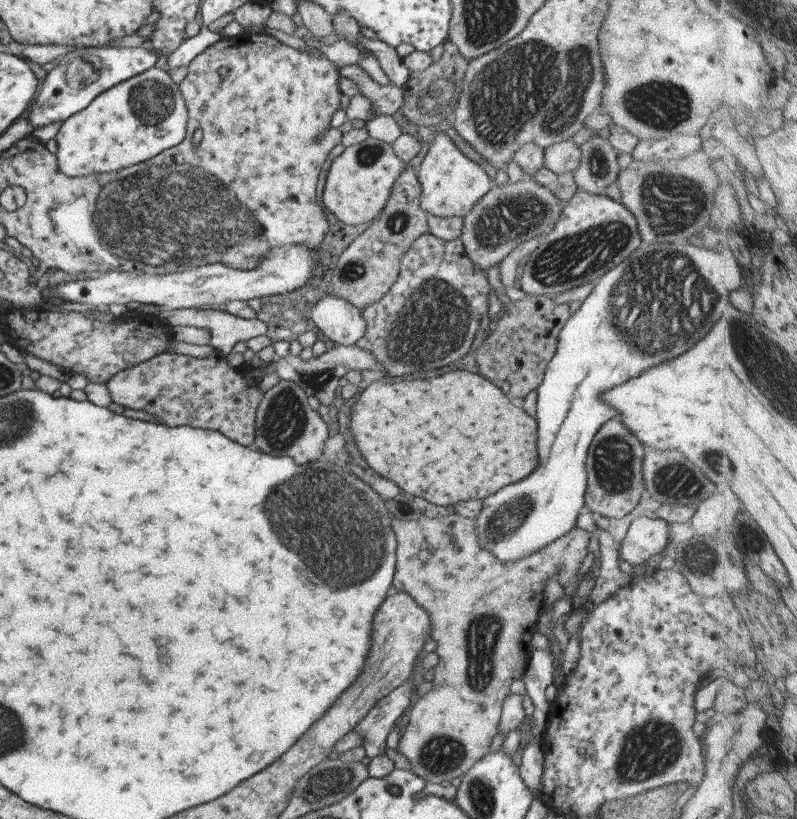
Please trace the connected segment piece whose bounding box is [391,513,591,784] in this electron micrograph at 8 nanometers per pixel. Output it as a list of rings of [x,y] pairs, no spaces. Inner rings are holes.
[[[453,513],[442,518],[424,519],[413,521],[403,521],[393,517],[391,520],[391,530],[395,534],[396,539],[396,568],[393,576],[393,582],[391,584],[392,590],[396,592],[407,592],[407,596],[411,596],[411,600],[417,600],[417,604],[427,612],[429,620],[431,620],[431,639],[435,641],[435,653],[439,657],[439,662],[427,675],[427,679],[434,683],[433,688],[421,696],[416,696],[412,701],[409,710],[409,717],[405,721],[405,728],[401,737],[399,737],[399,744],[397,744],[397,753],[401,754],[407,762],[409,762],[409,768],[414,776],[419,776],[423,781],[428,781],[436,784],[441,784],[443,781],[449,781],[455,783],[459,776],[462,776],[469,768],[471,764],[475,764],[483,754],[489,751],[491,740],[497,732],[497,726],[499,726],[500,712],[502,708],[503,700],[509,697],[509,686],[513,680],[521,680],[524,674],[525,666],[528,665],[530,660],[530,654],[533,647],[529,644],[531,636],[537,630],[537,620],[535,618],[536,609],[540,605],[542,598],[542,592],[544,589],[544,582],[549,578],[553,578],[557,581],[559,586],[565,587],[568,584],[575,581],[576,572],[580,567],[580,564],[587,555],[587,544],[591,534],[581,530],[576,526],[573,526],[569,532],[565,532],[558,540],[553,540],[551,544],[543,546],[541,550],[529,554],[529,556],[523,556],[519,560],[511,560],[511,562],[499,562],[495,559],[493,554],[489,554],[487,548],[483,548],[479,544],[479,536],[475,532],[475,518],[466,518],[459,514]]]

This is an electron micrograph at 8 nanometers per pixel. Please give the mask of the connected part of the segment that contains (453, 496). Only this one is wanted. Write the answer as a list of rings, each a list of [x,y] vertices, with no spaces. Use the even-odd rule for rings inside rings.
[[[455,370],[455,372],[447,372],[445,376],[435,376],[429,380],[411,380],[411,382],[383,382],[383,380],[375,380],[371,382],[367,388],[361,392],[359,399],[356,401],[349,414],[347,414],[347,426],[349,433],[357,446],[357,450],[361,452],[361,456],[365,458],[365,462],[369,464],[371,470],[379,472],[383,478],[395,482],[403,492],[411,494],[411,496],[419,496],[425,498],[427,502],[433,502],[435,505],[448,506],[455,505],[455,502],[461,500],[483,500],[485,496],[497,492],[499,488],[503,488],[505,484],[517,482],[521,478],[525,478],[533,468],[535,468],[535,420],[529,418],[521,408],[513,406],[499,390],[496,381],[487,381],[478,374],[471,374],[468,370]]]

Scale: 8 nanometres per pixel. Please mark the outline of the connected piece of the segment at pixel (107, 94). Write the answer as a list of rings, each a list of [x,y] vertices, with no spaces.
[[[149,68],[142,74],[101,92],[87,108],[69,116],[60,124],[54,138],[57,144],[57,152],[54,154],[56,166],[67,177],[83,177],[128,168],[157,156],[167,148],[177,146],[185,136],[185,122],[187,122],[187,110],[178,86],[163,70]]]

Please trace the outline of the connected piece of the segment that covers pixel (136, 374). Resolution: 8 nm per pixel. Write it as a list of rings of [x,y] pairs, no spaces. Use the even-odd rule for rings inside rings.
[[[161,352],[140,364],[125,368],[111,376],[105,386],[110,399],[123,408],[147,412],[155,422],[187,426],[219,432],[222,436],[251,447],[257,404],[261,400],[256,384],[247,384],[245,375],[225,362],[222,354],[205,358]]]

